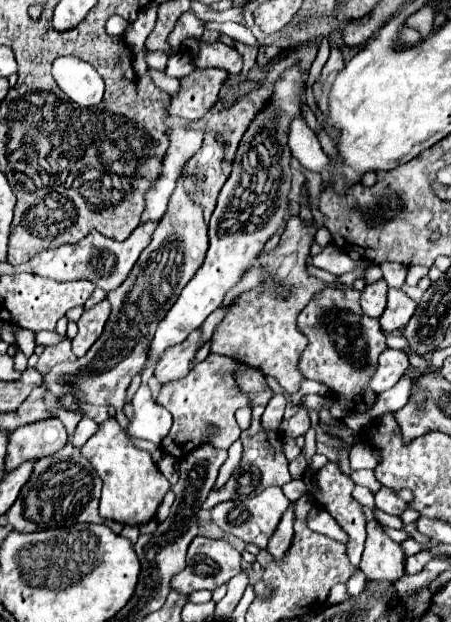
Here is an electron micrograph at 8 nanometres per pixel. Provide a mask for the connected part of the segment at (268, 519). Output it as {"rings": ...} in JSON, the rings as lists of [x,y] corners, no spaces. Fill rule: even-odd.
{"rings":[[[273,486],[273,488],[267,488],[265,492],[261,492],[259,496],[255,498],[245,498],[245,500],[229,500],[229,502],[221,502],[217,504],[213,510],[211,510],[211,518],[213,522],[225,532],[225,534],[231,534],[243,542],[253,542],[261,548],[267,548],[267,542],[269,538],[273,536],[277,524],[281,522],[285,510],[289,508],[289,500],[285,498],[285,494],[281,492],[281,488]]]}

